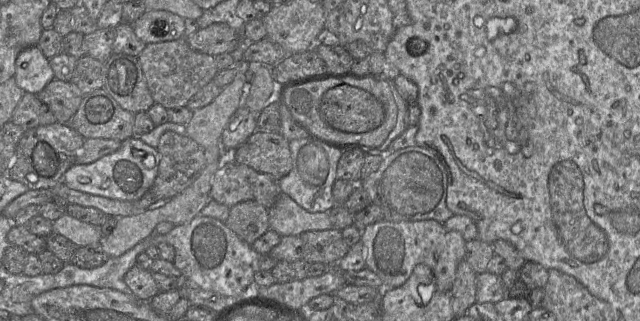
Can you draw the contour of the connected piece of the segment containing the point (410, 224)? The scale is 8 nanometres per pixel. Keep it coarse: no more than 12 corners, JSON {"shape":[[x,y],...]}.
{"shape":[[431,219],[362,229],[365,268],[383,289],[418,264],[450,293],[466,241]]}

